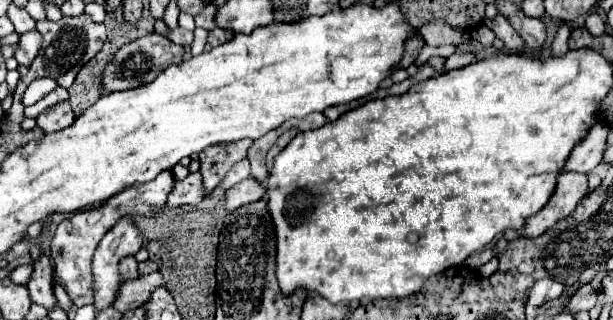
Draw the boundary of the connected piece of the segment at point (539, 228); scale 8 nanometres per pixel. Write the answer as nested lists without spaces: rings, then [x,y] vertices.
[[[560,173],[558,185],[556,185],[552,197],[548,199],[548,205],[544,205],[544,209],[540,209],[540,213],[528,217],[528,221],[524,221],[526,223],[524,227],[508,229],[506,233],[503,233],[503,237],[506,237],[508,241],[512,241],[516,237],[528,237],[528,239],[540,237],[554,223],[568,217],[586,193],[588,193],[588,177],[586,175]]]

